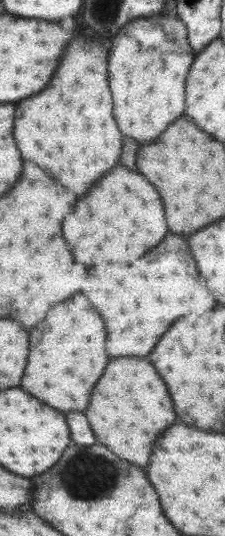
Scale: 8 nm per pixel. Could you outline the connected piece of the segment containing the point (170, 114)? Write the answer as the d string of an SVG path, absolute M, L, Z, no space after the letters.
M165 17L165 21L161 21L161 23L165 23L165 39L163 39L161 47L153 47L153 45L151 45L151 47L143 47L141 41L137 39L137 35L131 35L127 29L121 29L121 31L115 35L115 39L111 41L111 91L113 91L113 103L115 103L115 107L113 107L115 121L117 121L119 129L123 129L123 135L125 135L125 137L133 137L133 139L137 139L139 143L153 143L153 141L169 127L169 123L173 123L173 121L185 111L185 77L187 77L189 67L191 67L191 63L193 63L193 59L195 59L195 53L193 53L189 41L187 41L189 31L185 29L186 22L183 22L179 17L173 19Z

